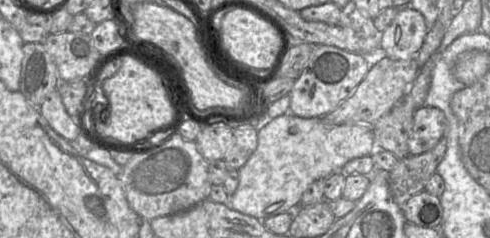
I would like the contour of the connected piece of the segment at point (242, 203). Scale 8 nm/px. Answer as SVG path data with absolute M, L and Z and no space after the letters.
M283 114L260 126L257 137L257 148L248 161L238 169L238 187L225 205L261 221L288 212L292 206L300 203L303 193L312 182L341 173L341 168L348 161L372 155L376 150L373 124L335 125L326 122L323 117L301 118L294 114Z

